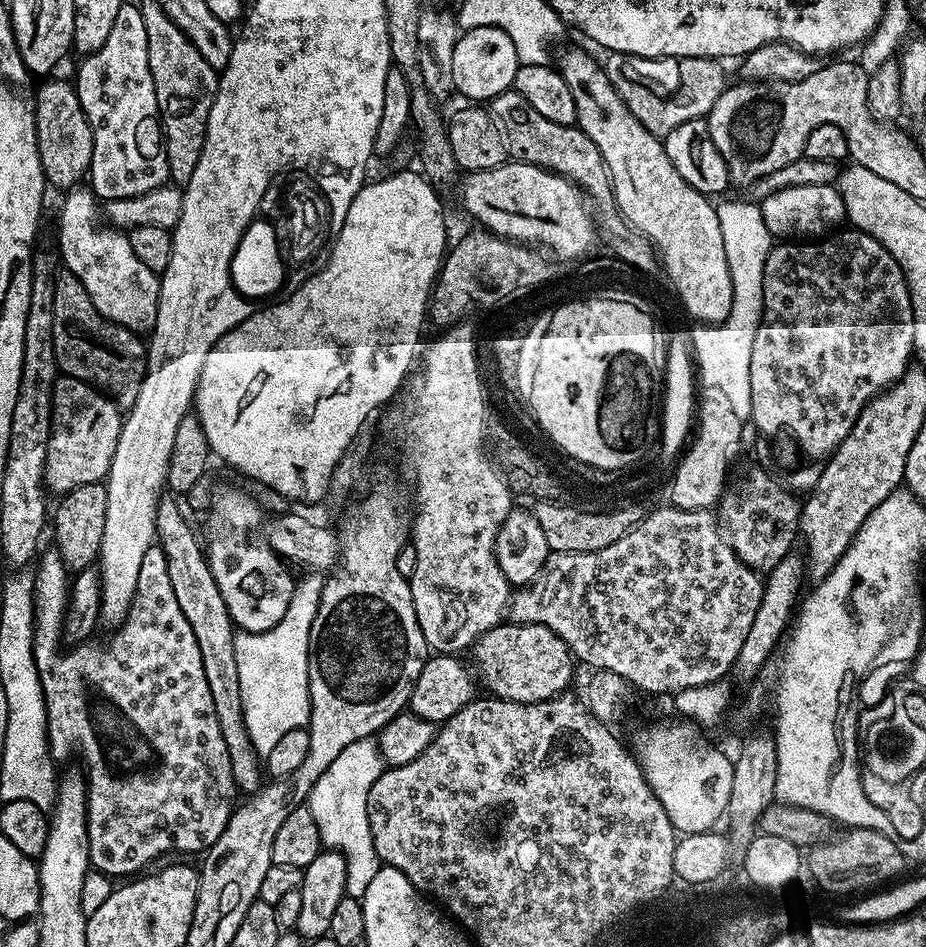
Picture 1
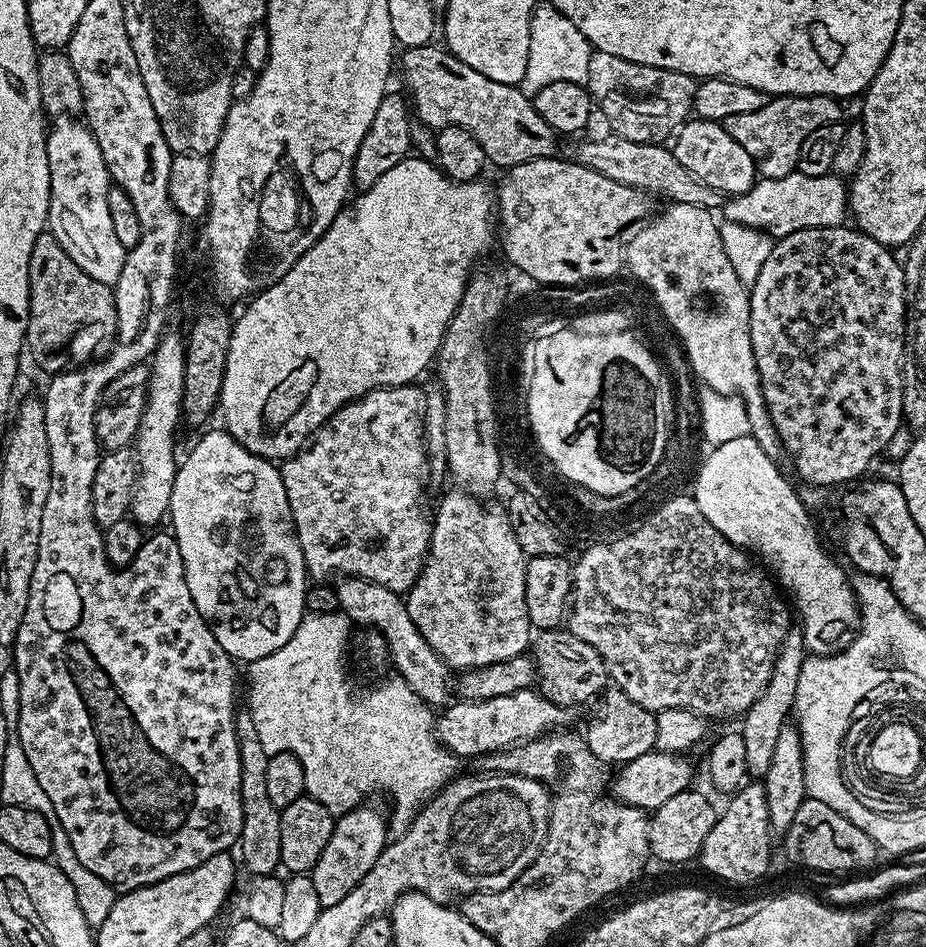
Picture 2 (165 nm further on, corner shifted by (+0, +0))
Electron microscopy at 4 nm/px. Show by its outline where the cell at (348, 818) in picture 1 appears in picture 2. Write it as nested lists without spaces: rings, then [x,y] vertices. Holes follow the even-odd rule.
[[[339,610],[304,615],[286,646],[278,646],[274,654],[266,654],[266,658],[258,658],[247,665],[246,708],[254,718],[254,730],[258,730],[262,750],[266,750],[269,756],[279,752],[294,754],[294,758],[302,762],[305,793],[322,802],[329,812],[343,814],[351,808],[361,807],[371,792],[389,792],[396,803],[392,816],[390,812],[390,832],[393,837],[398,837],[411,826],[422,805],[461,771],[462,760],[436,739],[433,709],[410,690],[406,681],[393,678],[366,689],[364,693],[352,692],[348,664],[344,661],[348,652],[348,635],[352,631],[352,621]]]

